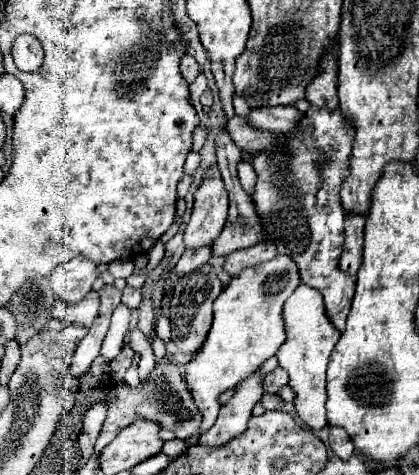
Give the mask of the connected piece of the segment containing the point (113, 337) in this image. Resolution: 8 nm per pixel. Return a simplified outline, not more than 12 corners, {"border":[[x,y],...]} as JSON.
{"border":[[124,304],[112,314],[100,356],[108,362],[124,346],[130,310]]}

